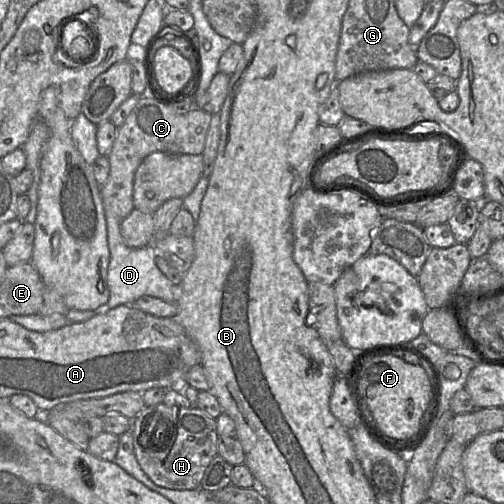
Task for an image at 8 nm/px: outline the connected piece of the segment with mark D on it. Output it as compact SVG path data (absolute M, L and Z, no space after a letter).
M104 208L106 225L107 225L107 241L110 252L110 260L107 272L107 284L109 288L108 302L99 307L97 310L78 311L68 310L65 317L69 323L84 322L100 312L105 312L119 305L131 305L142 296L152 296L160 298L166 302L177 303L178 287L173 285L167 277L158 269L155 264L155 256L157 254L153 244L149 244L142 248L127 247L120 234L121 220L111 211L111 208Z

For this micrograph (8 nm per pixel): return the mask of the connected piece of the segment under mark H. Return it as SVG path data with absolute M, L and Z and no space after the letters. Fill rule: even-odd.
M164 403L144 407L132 420L132 435L134 452L141 469L160 487L176 490L191 490L201 488L201 481L205 470L218 454L218 438L216 420L196 406L184 408L168 406ZM158 416L176 425L176 435L172 444L164 450L150 450L149 433L146 427L149 419Z

